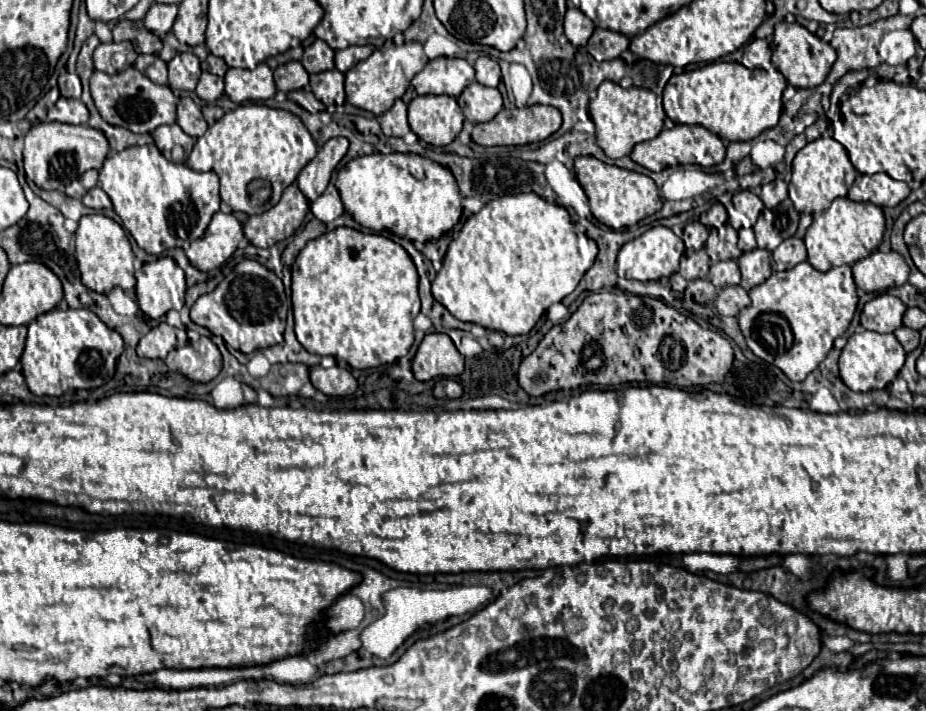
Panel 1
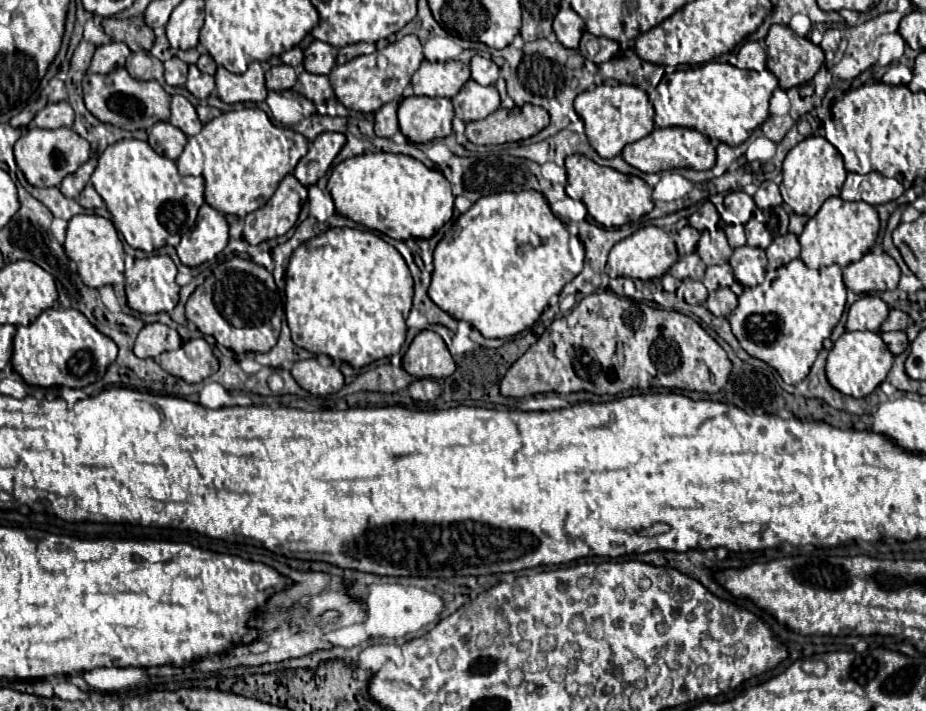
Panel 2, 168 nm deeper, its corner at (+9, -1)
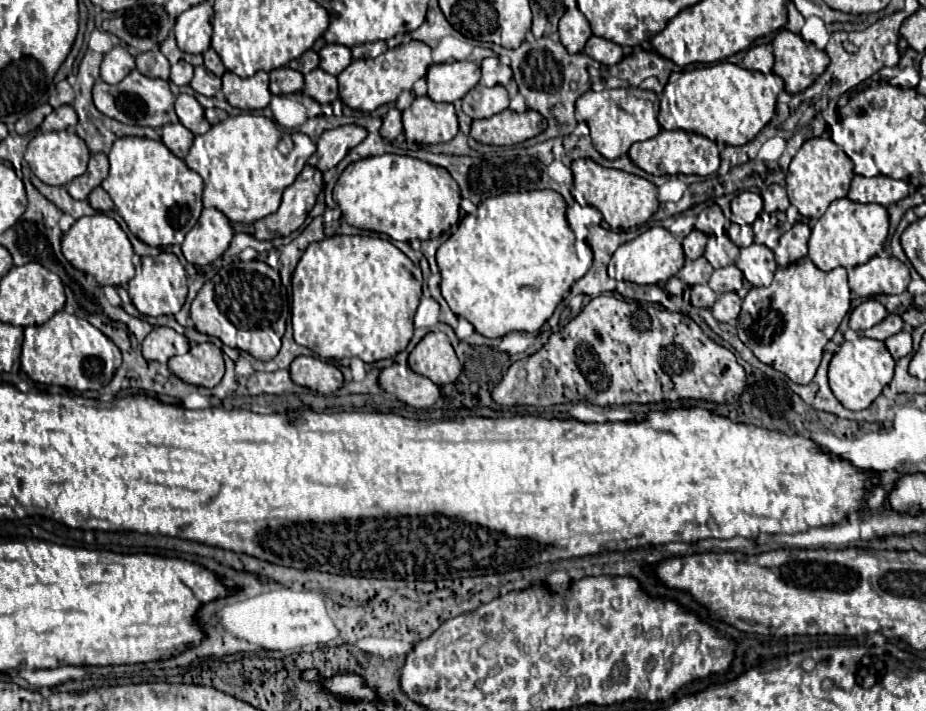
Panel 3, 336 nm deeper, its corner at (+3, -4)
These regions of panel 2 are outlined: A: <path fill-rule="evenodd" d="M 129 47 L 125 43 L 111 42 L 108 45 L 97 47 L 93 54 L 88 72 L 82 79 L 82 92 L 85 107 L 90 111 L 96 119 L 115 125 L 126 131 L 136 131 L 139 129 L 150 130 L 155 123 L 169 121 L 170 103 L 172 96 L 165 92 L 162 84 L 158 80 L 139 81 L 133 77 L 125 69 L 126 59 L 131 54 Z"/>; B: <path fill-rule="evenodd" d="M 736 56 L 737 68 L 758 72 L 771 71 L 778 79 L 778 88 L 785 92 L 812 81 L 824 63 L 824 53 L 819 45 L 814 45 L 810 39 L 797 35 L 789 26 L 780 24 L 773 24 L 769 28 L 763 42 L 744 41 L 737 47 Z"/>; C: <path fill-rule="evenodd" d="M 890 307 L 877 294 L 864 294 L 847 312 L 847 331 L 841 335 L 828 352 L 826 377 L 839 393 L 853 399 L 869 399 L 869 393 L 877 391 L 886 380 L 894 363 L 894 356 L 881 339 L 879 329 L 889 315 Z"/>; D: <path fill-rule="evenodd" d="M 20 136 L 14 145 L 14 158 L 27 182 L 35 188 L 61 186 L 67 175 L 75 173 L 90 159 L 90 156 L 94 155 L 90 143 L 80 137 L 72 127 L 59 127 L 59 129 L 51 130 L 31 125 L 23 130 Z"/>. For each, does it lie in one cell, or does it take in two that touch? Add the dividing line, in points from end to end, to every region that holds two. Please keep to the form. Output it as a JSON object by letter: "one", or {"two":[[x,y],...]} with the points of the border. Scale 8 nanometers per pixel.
{"A":{"two":[[124,68],[115,68],[105,74],[88,72]]},"B":{"two":[[763,42],[765,56],[766,69]]},"C":{"two":[[847,330],[870,330],[877,332]]},"D":"one"}

